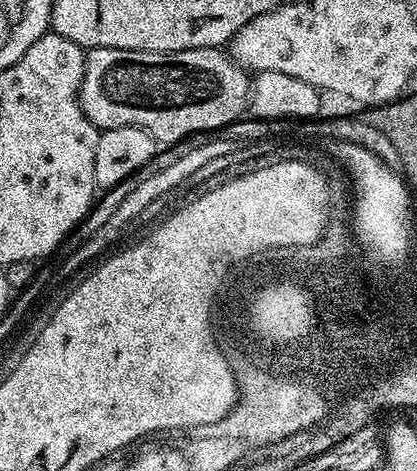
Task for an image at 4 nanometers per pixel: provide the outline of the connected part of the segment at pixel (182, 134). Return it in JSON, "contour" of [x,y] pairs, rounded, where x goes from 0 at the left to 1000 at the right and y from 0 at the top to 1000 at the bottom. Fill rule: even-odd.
{"contour":[[[261,100],[218,102],[201,119],[201,170],[192,183],[192,229],[216,259],[247,276],[261,278],[276,270],[336,270],[357,278],[367,295],[384,308],[429,304],[434,295],[470,291],[477,278],[525,280],[549,261],[561,261],[592,238],[600,227],[600,159],[583,142],[566,136],[564,125],[544,106],[525,100],[477,100],[463,108],[305,108],[302,104],[264,104]]]}

